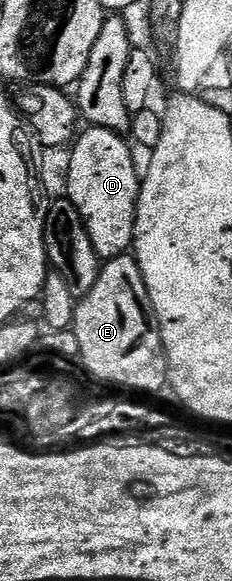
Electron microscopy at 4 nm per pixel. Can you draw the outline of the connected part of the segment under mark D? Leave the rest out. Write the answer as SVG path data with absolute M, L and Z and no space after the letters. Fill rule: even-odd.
M90 126L86 128L86 131L84 130L77 135L76 141L69 151L69 153L71 152L70 167L66 170L65 197L76 208L76 212L80 212L80 220L84 220L84 228L88 228L92 248L96 248L99 259L118 258L127 253L134 245L140 166L138 170L137 164L134 163L134 154L130 151L131 143L123 135L114 130L106 130L102 126Z

